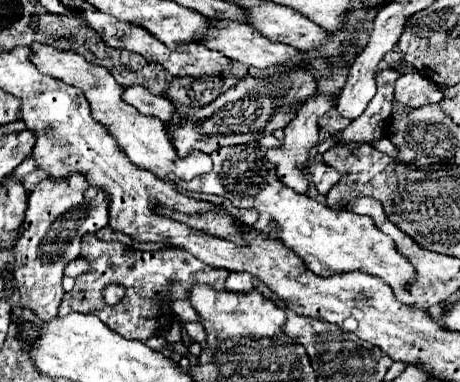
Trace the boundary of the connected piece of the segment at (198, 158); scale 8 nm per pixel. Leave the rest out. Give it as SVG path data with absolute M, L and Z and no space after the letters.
M32 42L32 46L30 46L30 60L34 62L34 66L42 74L56 76L56 78L60 78L66 84L78 86L84 92L84 96L88 98L88 102L90 102L94 120L98 120L100 124L108 126L110 134L116 136L120 148L124 148L128 158L134 164L138 164L140 168L146 168L146 170L154 172L160 180L164 180L164 182L168 182L170 186L176 186L176 188L178 188L178 184L174 184L170 180L174 176L188 182L188 180L192 180L198 174L210 172L212 160L210 160L210 156L206 156L202 152L192 152L186 158L178 158L178 154L174 152L174 146L170 144L170 134L166 132L164 122L154 118L154 116L144 116L134 106L126 104L122 100L122 86L112 78L112 74L106 68L102 68L98 64L86 62L82 54L76 54L72 50L60 50L60 48L48 46L48 44L40 44L40 42Z

